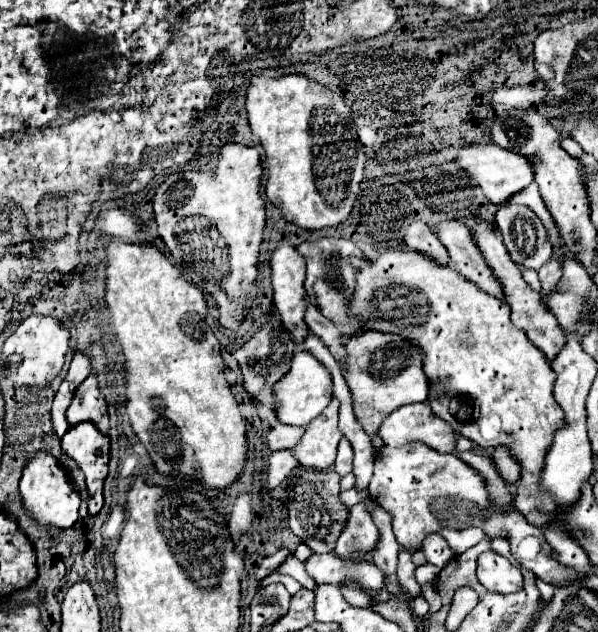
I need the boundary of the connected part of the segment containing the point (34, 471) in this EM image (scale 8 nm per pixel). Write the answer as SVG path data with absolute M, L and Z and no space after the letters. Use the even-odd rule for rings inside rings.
M37 452L25 466L19 492L23 500L25 512L39 524L39 526L55 526L55 528L71 528L77 522L77 510L79 510L79 494L75 484L67 478L65 470L59 466L59 462L45 452Z

